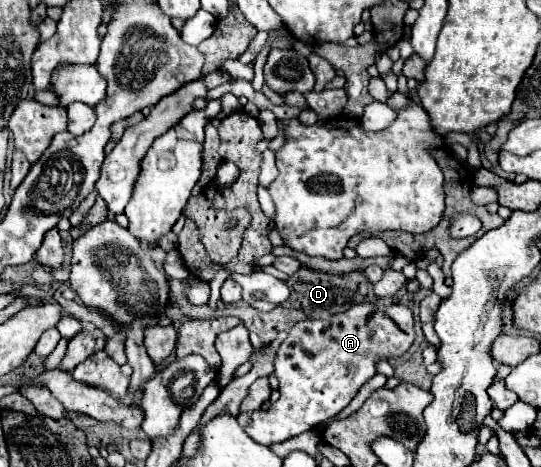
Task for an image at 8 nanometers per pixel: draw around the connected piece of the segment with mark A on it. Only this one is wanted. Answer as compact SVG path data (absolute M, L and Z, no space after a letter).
M364 302L352 306L342 314L336 314L330 320L298 322L290 328L288 338L282 342L274 360L274 374L278 376L280 382L280 398L274 404L270 404L266 410L242 412L238 416L238 422L258 444L264 446L290 440L306 430L316 428L322 422L330 422L352 402L356 392L376 374L374 364L378 358L402 356L412 346L412 342L414 342L414 318L412 312L400 304L382 306L376 302Z

